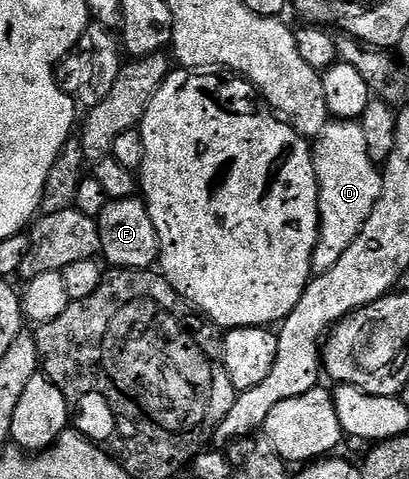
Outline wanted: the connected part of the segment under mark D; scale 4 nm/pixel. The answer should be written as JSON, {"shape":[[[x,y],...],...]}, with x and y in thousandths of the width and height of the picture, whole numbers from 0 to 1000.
{"shape":[[[875,253],[800,255],[765,301],[768,351],[778,372],[778,509],[768,522],[770,568],[812,562],[831,537],[870,503],[885,472],[910,453],[934,401],[934,359],[917,326],[900,315],[890,269]]]}

